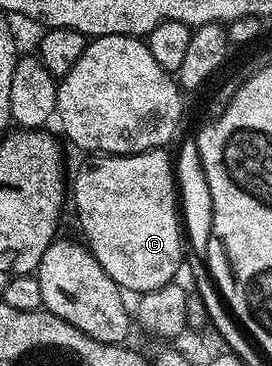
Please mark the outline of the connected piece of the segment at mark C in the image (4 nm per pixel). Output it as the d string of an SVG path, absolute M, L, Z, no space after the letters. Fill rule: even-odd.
M148 149L146 153L132 153L126 157L97 155L89 159L71 181L71 205L77 208L77 221L85 232L84 244L89 246L103 271L107 271L122 290L133 295L150 293L170 284L181 265L183 221L179 216L175 165L167 154L165 149Z

